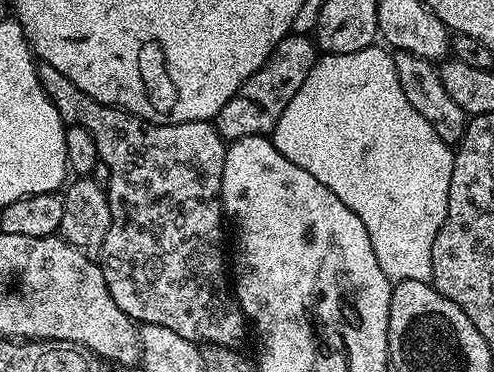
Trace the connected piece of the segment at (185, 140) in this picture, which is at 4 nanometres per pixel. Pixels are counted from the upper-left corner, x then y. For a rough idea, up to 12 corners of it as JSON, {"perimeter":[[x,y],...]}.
{"perimeter":[[36,73],[110,166],[118,310],[236,348],[226,141]]}

